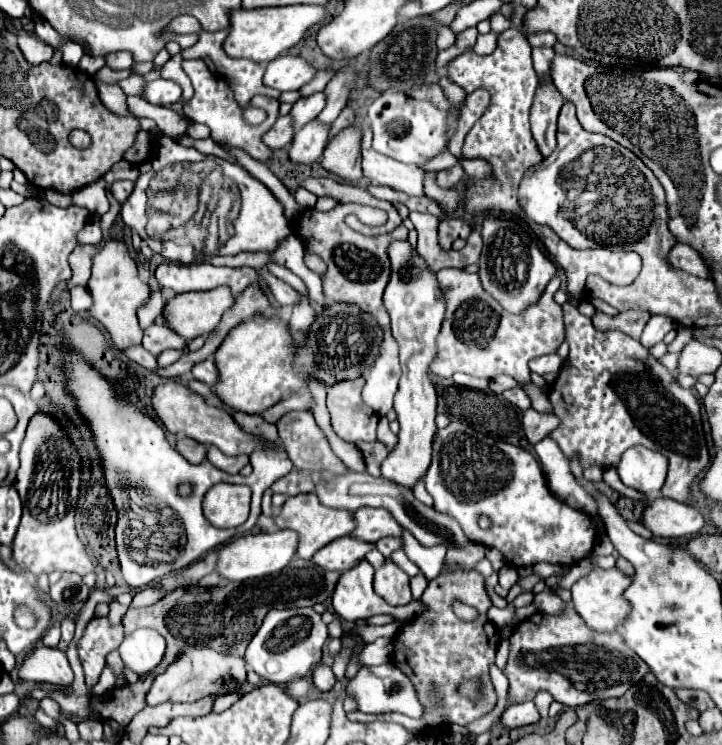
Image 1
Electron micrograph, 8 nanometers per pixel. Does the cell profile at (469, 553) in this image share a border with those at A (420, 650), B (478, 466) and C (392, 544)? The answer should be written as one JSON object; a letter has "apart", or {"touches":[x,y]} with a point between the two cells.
{"A":{"touches":[466,570]},"B":{"touches":[479,543]},"C":"apart"}

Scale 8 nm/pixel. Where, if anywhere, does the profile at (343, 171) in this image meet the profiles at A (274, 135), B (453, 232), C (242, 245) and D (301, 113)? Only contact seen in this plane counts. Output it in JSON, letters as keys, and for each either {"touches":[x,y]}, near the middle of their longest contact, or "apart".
{"A":"apart","B":"apart","C":"apart","D":"apart"}

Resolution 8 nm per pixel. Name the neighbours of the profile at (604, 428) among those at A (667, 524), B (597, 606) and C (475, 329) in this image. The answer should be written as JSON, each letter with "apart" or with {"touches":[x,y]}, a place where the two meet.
{"A":{"touches":[673,499]},"B":"apart","C":{"touches":[563,322]}}

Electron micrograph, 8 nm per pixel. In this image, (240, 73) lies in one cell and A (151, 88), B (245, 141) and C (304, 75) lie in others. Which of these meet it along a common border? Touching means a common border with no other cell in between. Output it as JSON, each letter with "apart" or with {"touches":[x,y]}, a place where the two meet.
{"A":"apart","B":{"touches":[230,88]},"C":{"touches":[268,85]}}

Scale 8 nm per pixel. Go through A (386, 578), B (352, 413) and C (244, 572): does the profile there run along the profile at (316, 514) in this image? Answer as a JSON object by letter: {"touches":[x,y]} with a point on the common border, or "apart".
{"A":"apart","B":"apart","C":{"touches":[296,534]}}

